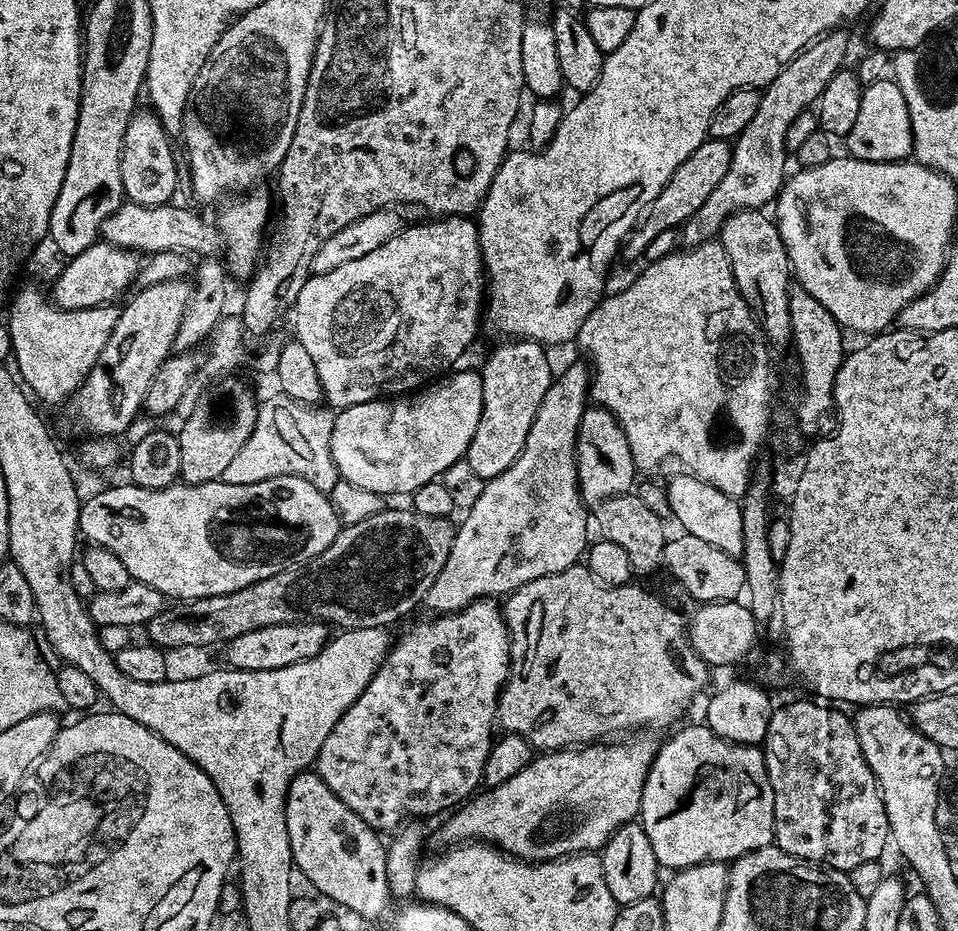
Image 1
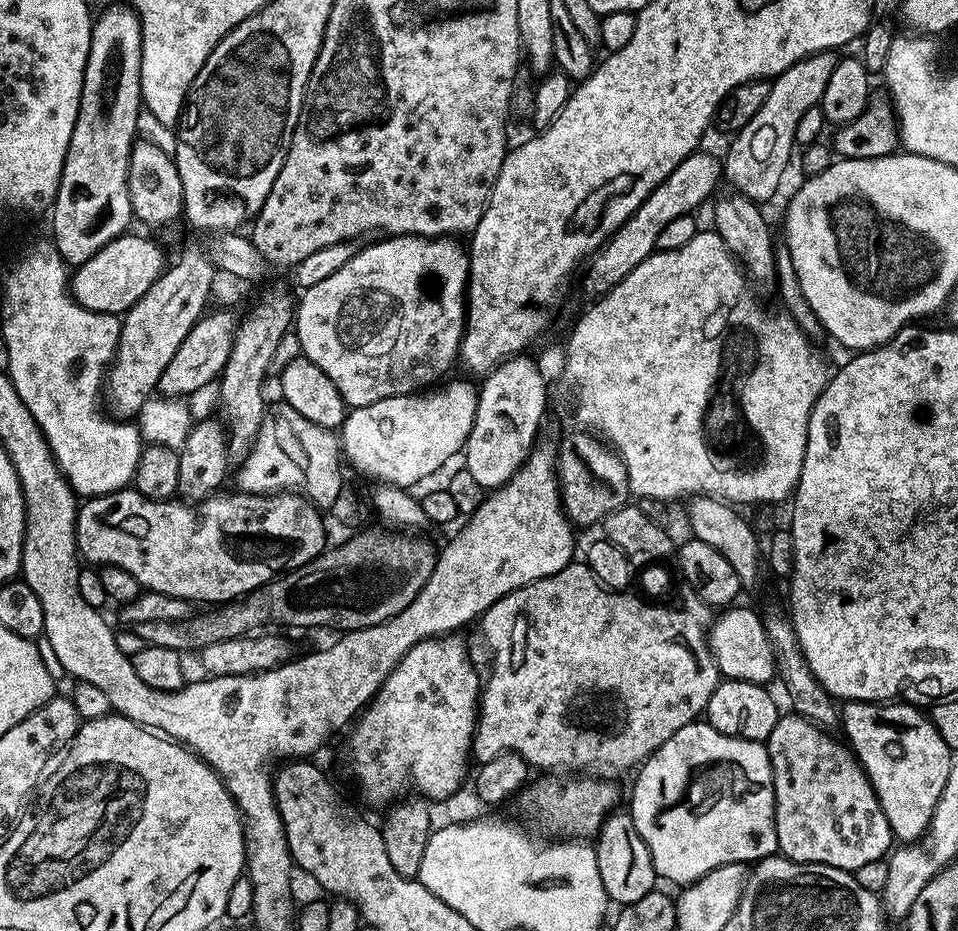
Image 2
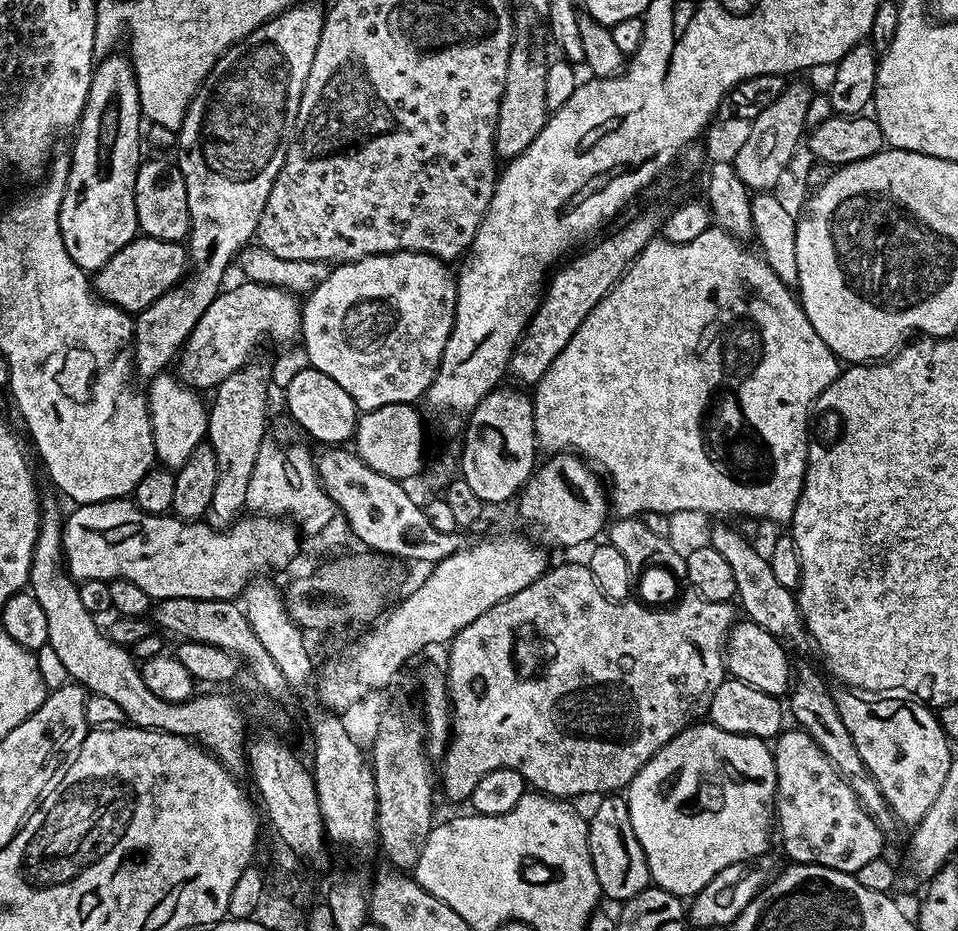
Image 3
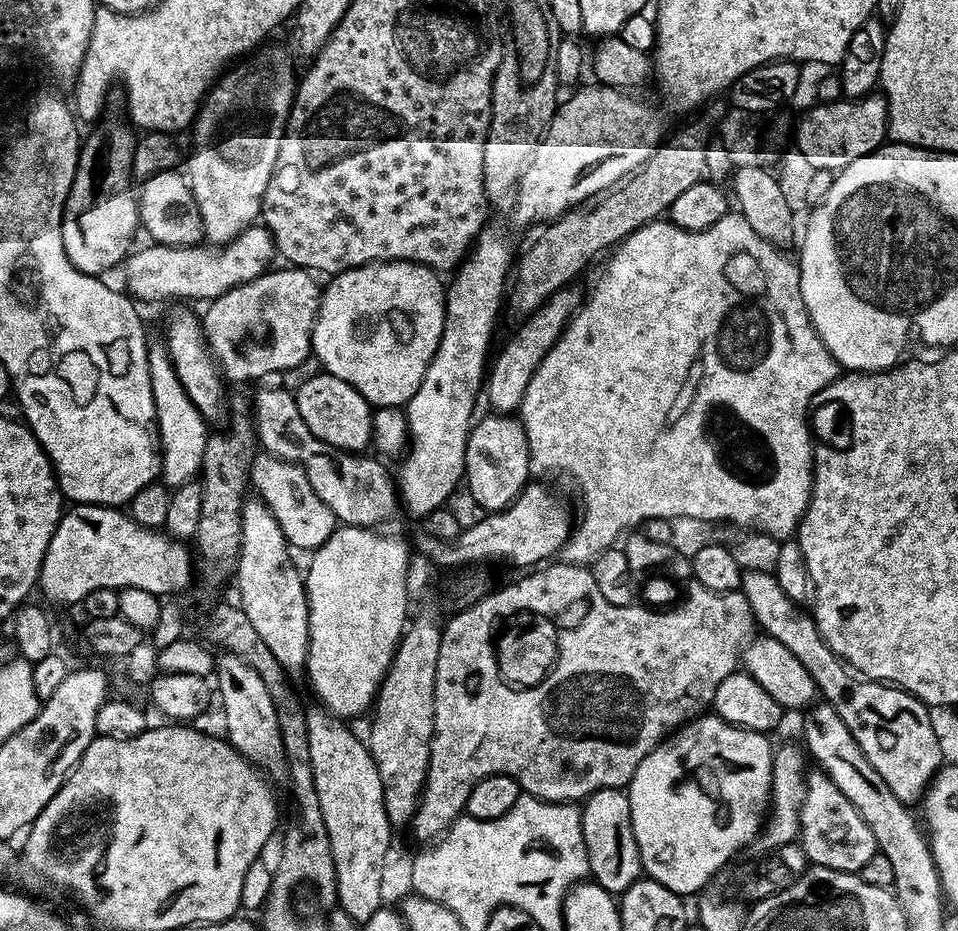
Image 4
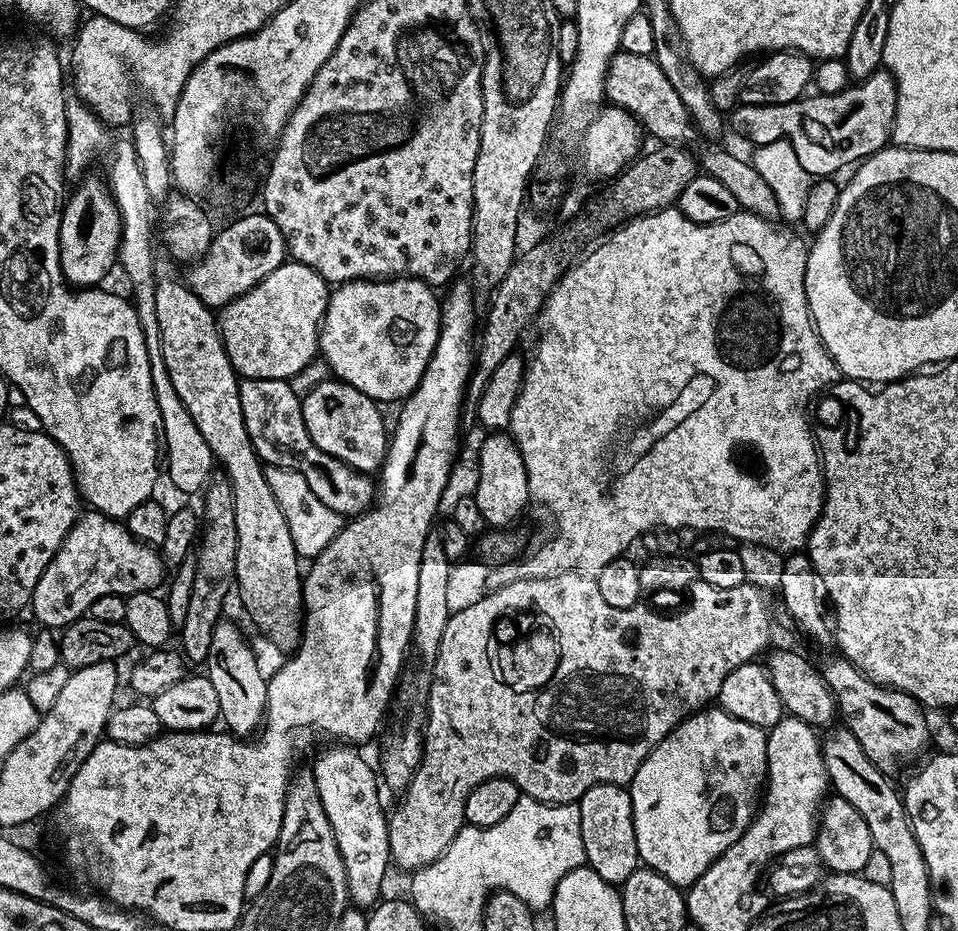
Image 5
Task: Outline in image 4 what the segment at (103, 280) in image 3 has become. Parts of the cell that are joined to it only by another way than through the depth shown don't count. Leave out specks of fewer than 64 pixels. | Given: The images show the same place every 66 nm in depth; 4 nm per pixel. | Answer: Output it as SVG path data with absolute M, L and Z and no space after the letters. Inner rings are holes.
M253 226L242 230L230 243L220 247L193 246L191 248L171 248L155 242L149 248L137 247L127 257L123 265L127 291L137 301L168 300L171 296L181 296L181 301L217 300L226 290L239 284L250 282L273 267L272 259L278 253L274 238L263 226Z

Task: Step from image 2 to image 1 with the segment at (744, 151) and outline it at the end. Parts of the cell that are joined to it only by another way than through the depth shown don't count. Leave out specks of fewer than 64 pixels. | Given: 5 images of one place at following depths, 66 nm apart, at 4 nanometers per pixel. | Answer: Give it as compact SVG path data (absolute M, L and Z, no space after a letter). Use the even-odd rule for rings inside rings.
M833 30L825 32L823 36L812 41L808 47L803 48L794 59L778 74L778 78L774 78L763 89L758 102L758 110L754 114L754 118L750 122L750 126L746 126L746 130L742 130L742 134L736 137L732 144L732 161L726 170L726 174L722 178L722 182L718 182L718 187L714 189L714 194L710 194L710 198L706 198L706 202L702 202L702 206L698 206L696 213L682 225L682 240L685 245L695 246L697 244L707 244L715 241L720 235L720 227L726 222L726 218L730 218L736 212L750 212L753 210L763 209L763 204L771 205L776 197L780 194L780 189L784 186L786 179L786 171L788 160L790 164L790 146L788 150L788 131L792 128L792 123L807 110L817 103L823 91L826 90L827 83L834 77L837 71L845 67L844 55L848 52L848 36L844 30Z

